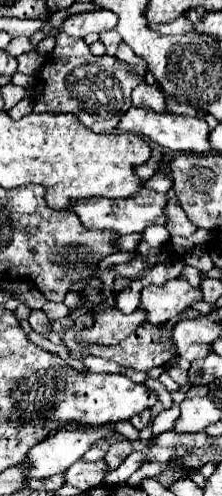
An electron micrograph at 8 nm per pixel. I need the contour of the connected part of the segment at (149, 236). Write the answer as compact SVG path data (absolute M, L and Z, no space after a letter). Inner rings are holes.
M159 225L159 227L147 227L143 231L143 239L151 247L161 247L161 245L165 245L169 241L169 233L167 233L167 229L163 225Z

